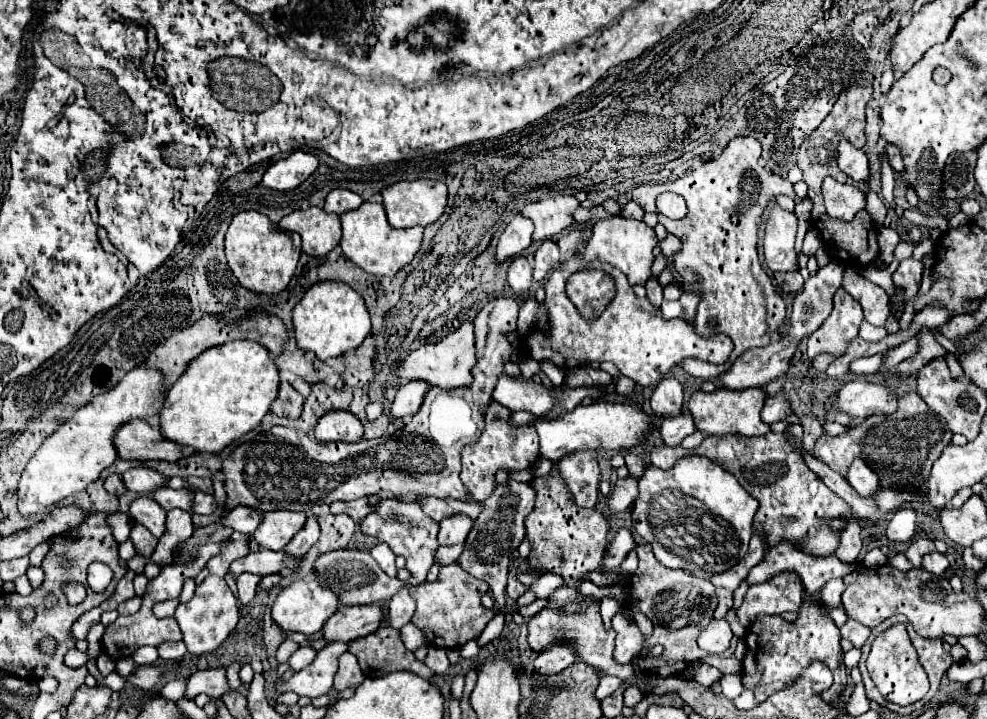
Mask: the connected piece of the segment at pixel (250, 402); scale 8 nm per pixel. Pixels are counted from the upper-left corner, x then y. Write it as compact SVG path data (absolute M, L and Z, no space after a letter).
M231 341L195 357L179 381L167 391L159 411L161 435L197 453L221 453L227 445L255 429L277 397L279 373L269 351L253 341Z

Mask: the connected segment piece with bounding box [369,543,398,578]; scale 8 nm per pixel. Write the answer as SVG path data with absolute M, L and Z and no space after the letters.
M387 543L375 545L373 549L369 549L369 555L379 563L379 567L381 567L389 577L394 578L397 576L398 569L395 567L395 553L389 549Z

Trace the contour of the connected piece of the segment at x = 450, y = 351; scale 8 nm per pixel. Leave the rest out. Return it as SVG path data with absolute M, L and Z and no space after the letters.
M463 321L461 327L447 337L443 337L437 345L423 345L417 351L413 351L409 357L405 357L397 369L397 375L405 381L411 379L425 379L431 385L437 385L441 389L459 389L469 387L471 383L471 367L475 365L477 351L475 351L475 323Z

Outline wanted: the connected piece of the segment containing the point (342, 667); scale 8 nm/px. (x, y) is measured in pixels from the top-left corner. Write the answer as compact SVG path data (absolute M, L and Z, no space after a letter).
M343 653L341 657L339 657L339 671L337 671L337 675L335 675L335 689L337 691L343 691L343 689L347 689L347 687L357 687L357 685L361 685L361 681L365 679L365 675L363 675L363 671L359 669L359 663L357 663L357 659L355 659L355 655L351 655L351 653Z

